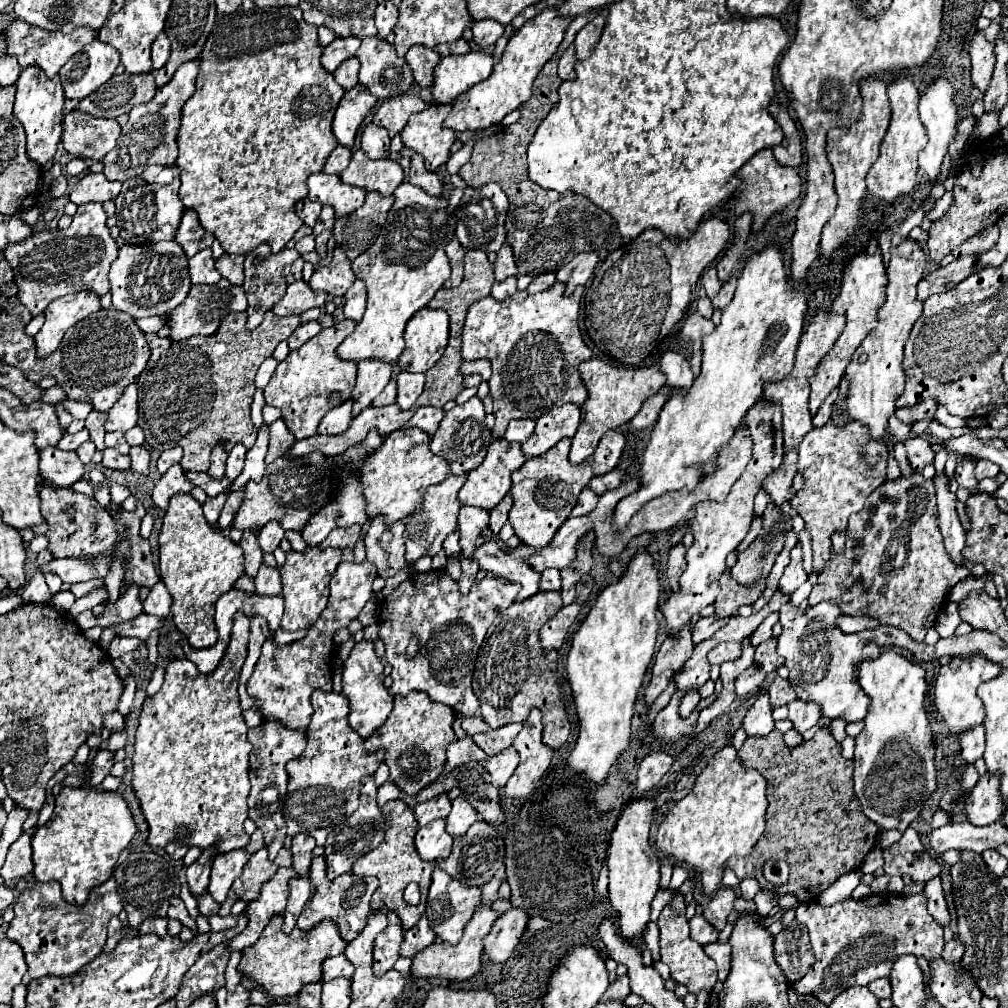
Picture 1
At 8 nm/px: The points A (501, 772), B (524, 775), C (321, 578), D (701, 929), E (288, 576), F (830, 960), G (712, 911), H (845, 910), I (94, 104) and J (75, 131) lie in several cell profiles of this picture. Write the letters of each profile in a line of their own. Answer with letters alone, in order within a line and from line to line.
A
B
C E
D
F H
G
I
J

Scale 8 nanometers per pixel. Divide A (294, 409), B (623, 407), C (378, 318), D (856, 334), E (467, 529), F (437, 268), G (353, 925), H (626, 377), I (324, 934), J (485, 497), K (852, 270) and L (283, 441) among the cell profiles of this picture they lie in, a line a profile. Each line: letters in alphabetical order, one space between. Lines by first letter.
A
B H
C F
D K
E
G
I
J
L

